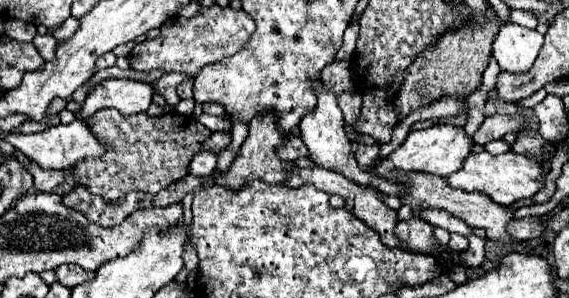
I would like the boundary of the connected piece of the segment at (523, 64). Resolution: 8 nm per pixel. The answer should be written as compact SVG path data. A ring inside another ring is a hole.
M504 23L492 43L492 55L502 71L526 73L544 43L544 35L516 23Z

